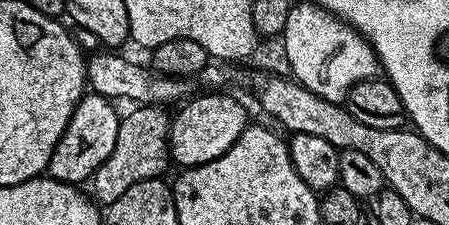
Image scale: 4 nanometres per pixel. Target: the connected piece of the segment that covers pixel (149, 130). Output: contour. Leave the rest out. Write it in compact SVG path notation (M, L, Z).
M139 105L132 109L135 109L132 113L122 114L117 127L117 143L113 143L109 159L97 167L89 182L90 196L103 207L121 199L133 183L163 177L171 161L171 117L168 110L162 105Z

